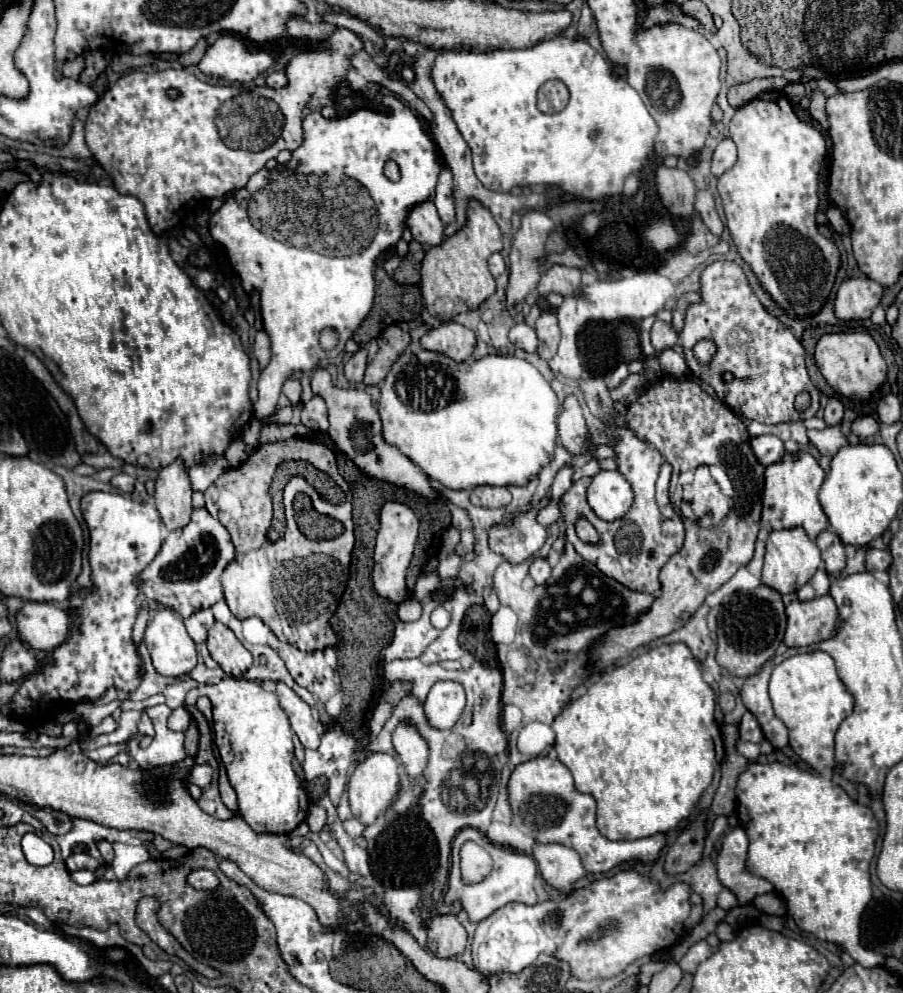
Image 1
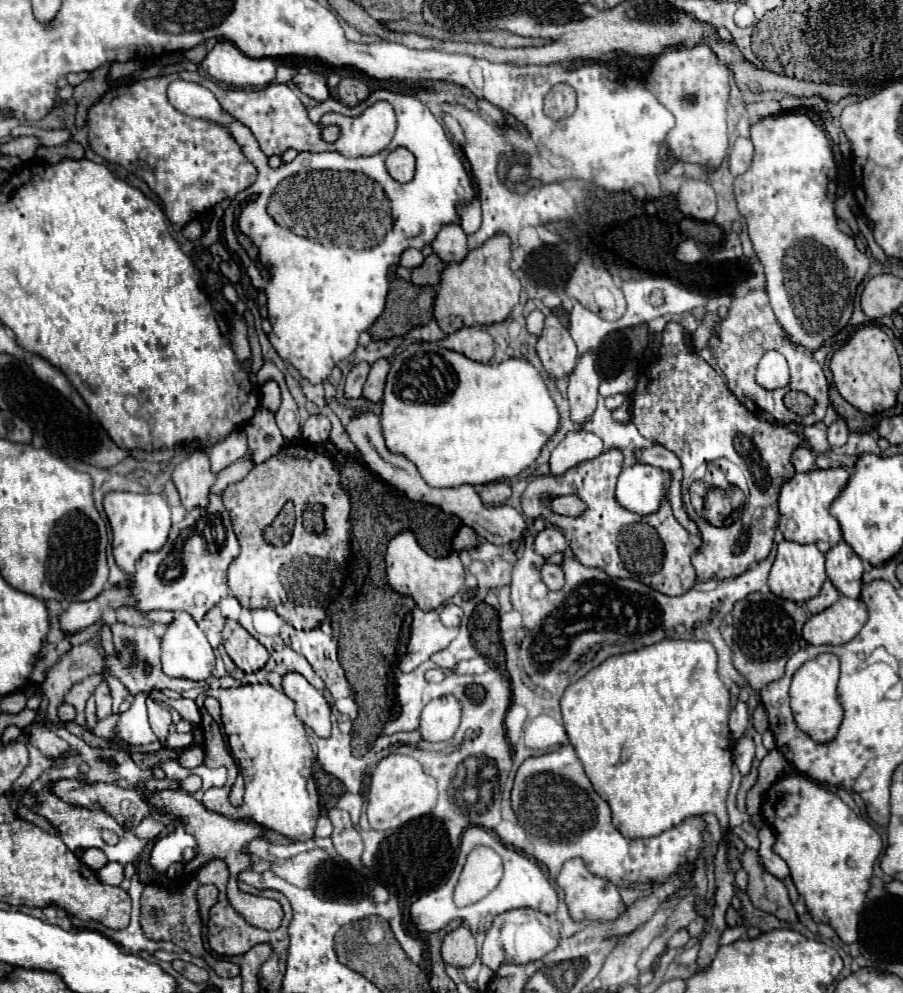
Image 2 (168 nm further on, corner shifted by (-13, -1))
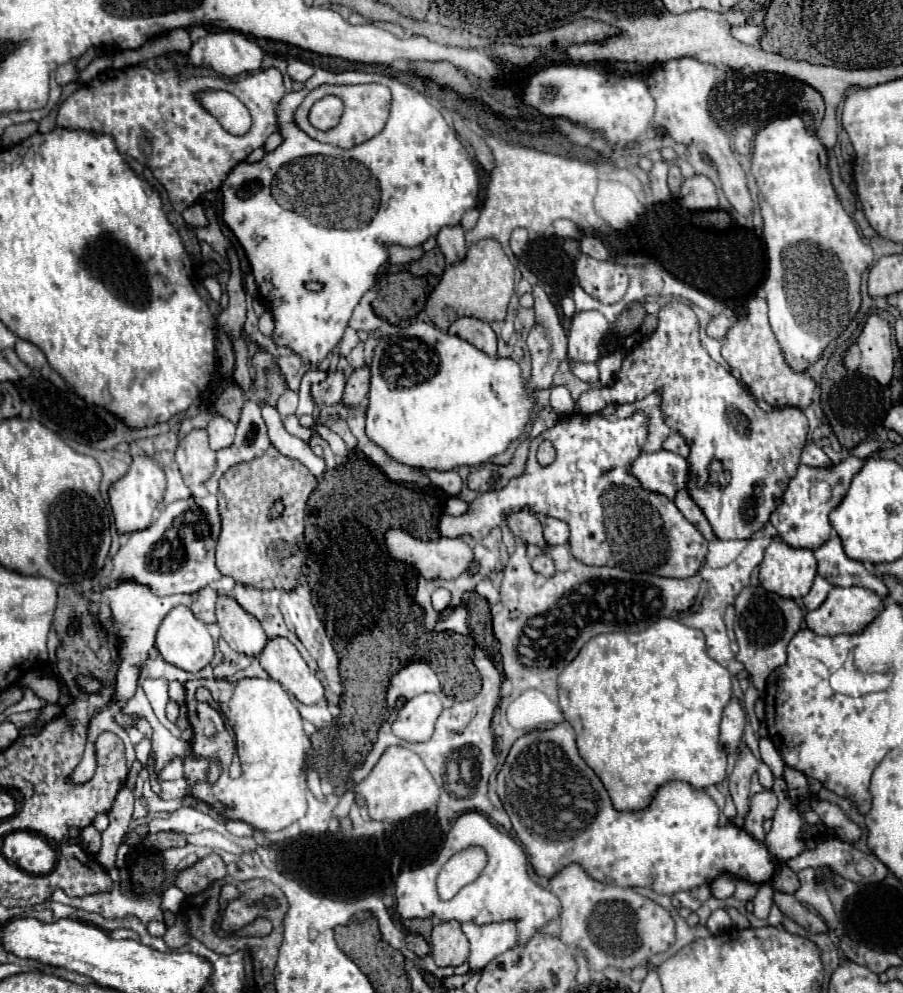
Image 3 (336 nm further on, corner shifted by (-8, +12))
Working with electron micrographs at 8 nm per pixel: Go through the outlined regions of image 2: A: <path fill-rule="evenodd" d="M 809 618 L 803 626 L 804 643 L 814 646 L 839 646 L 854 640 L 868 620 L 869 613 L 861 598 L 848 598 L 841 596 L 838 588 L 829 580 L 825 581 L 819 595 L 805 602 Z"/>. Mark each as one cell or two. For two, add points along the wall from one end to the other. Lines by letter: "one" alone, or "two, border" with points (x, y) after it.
A: two, border (841, 596), (820, 612), (809, 615)

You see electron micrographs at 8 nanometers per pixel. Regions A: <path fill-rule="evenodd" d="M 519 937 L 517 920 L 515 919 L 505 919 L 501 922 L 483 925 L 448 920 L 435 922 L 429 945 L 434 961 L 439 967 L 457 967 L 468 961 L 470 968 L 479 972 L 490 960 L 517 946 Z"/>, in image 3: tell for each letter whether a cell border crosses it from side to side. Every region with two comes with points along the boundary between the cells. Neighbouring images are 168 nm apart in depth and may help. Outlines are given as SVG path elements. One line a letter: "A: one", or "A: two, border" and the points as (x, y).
A: two, border (462, 923), (460, 928), (469, 942), (468, 960)

